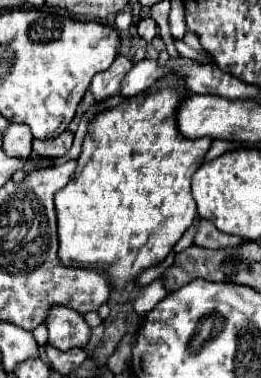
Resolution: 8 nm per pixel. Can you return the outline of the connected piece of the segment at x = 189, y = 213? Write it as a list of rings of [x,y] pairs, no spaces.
[[[160,87],[134,95],[124,103],[96,115],[88,125],[82,143],[78,169],[64,189],[54,197],[58,213],[60,259],[64,265],[108,273],[110,283],[124,287],[144,269],[160,265],[174,243],[196,219],[196,201],[192,197],[192,173],[204,163],[212,139],[186,139],[176,125],[176,109],[190,95],[186,87]]]

